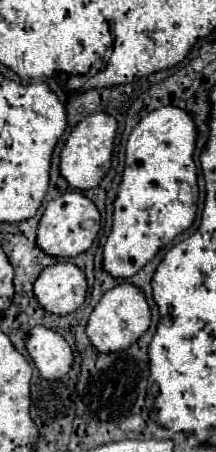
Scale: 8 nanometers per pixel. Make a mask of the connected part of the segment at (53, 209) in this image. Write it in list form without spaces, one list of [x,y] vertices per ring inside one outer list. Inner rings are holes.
[[[67,192],[59,198],[53,198],[39,220],[37,228],[37,246],[53,258],[73,258],[85,252],[99,232],[99,212],[95,204],[79,192]]]

